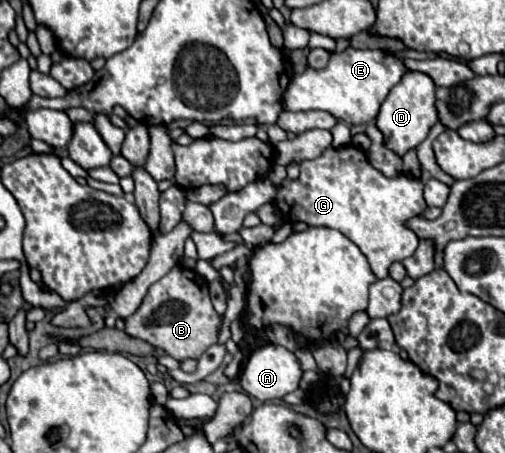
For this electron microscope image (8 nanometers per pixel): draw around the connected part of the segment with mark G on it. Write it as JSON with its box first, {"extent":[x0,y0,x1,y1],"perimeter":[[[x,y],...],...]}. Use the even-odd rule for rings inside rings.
{"extent":[273,145,427,279],"perimeter":[[[345,145],[345,147],[337,147],[337,149],[331,147],[323,155],[319,155],[317,159],[301,161],[299,163],[299,177],[295,181],[285,179],[277,187],[277,195],[273,199],[273,205],[279,209],[279,213],[281,213],[281,217],[285,221],[291,221],[291,223],[303,221],[309,227],[331,227],[331,229],[341,231],[367,257],[373,275],[377,279],[385,279],[387,269],[389,269],[391,263],[403,261],[405,257],[413,255],[415,249],[417,249],[419,237],[409,227],[405,227],[405,223],[411,217],[421,216],[426,209],[427,205],[423,197],[423,189],[422,182],[411,179],[411,177],[407,177],[403,173],[397,175],[397,179],[389,179],[387,175],[381,175],[381,171],[377,171],[369,163],[365,151],[361,151],[355,145]]]}

